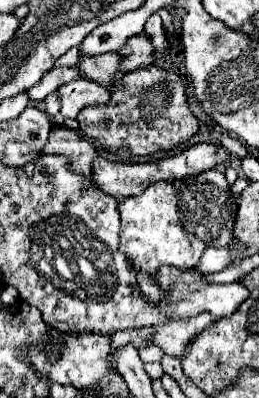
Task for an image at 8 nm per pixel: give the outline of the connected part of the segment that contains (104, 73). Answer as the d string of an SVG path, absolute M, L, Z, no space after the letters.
M109 51L109 53L101 53L101 55L81 59L79 67L81 67L85 79L97 81L105 87L111 87L119 75L119 57L123 57L123 55Z

